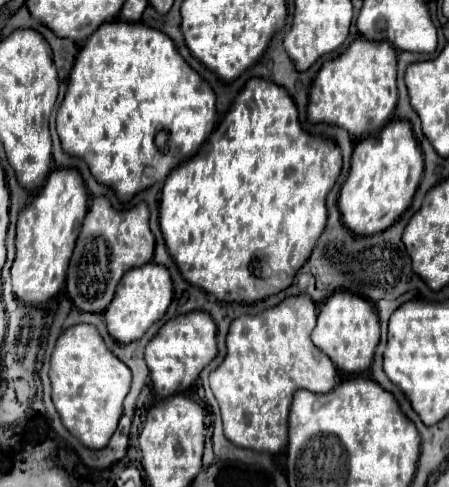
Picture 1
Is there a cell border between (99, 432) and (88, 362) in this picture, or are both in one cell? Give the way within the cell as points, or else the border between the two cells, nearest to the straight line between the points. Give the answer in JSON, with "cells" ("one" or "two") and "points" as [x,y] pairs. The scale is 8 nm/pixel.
{"cells":"one","points":[[91,394]]}

